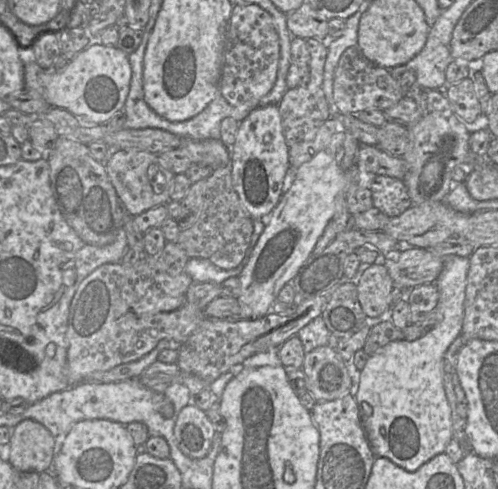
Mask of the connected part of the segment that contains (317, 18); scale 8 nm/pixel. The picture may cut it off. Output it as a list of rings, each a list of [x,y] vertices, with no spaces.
[[[305,1],[298,9],[287,15],[287,27],[292,37],[317,38],[326,42],[328,20]]]

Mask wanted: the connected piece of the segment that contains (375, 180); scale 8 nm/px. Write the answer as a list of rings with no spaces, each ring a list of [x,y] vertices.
[[[375,175],[370,177],[370,190],[374,207],[390,218],[399,216],[412,205],[407,187],[401,179]]]

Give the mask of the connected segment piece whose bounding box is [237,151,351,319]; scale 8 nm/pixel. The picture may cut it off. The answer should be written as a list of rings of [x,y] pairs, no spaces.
[[[320,151],[297,169],[292,185],[282,195],[276,207],[266,218],[265,228],[254,246],[251,257],[237,276],[240,281],[237,299],[242,306],[243,319],[258,319],[271,311],[273,303],[277,301],[279,291],[295,277],[312,253],[318,239],[335,213],[336,197],[342,193],[346,194],[350,180],[351,172],[343,171],[337,163],[336,154],[328,151]]]

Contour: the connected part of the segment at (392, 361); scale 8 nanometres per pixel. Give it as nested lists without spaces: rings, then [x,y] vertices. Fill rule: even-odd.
[[[451,255],[444,258],[443,269],[435,281],[439,293],[435,310],[440,314],[440,321],[415,341],[393,341],[369,355],[360,371],[359,384],[354,390],[359,419],[362,421],[373,454],[390,460],[409,473],[415,472],[426,462],[445,452],[453,438],[451,411],[443,386],[443,360],[451,343],[461,335],[468,266],[469,257]]]

